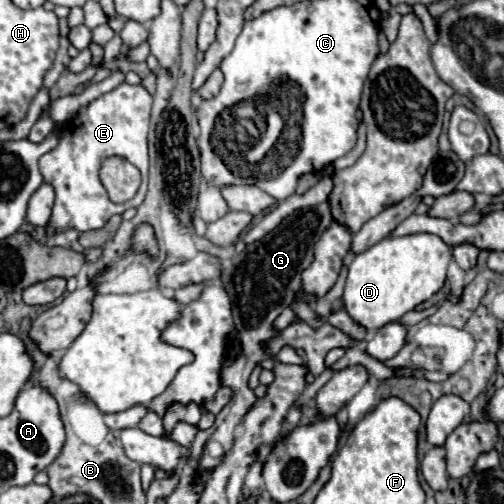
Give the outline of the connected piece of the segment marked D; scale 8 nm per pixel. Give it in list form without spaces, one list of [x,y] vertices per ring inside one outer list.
[[[434,234],[390,236],[354,258],[344,288],[344,310],[366,330],[378,330],[436,294],[446,280],[452,248]]]

